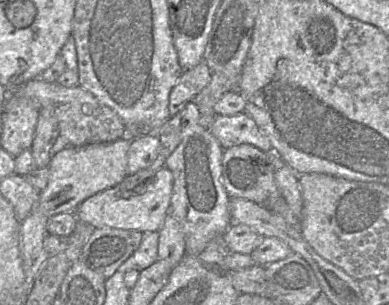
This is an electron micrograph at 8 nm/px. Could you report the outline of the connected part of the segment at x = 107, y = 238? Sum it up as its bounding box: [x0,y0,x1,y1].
[78,228,143,279]

